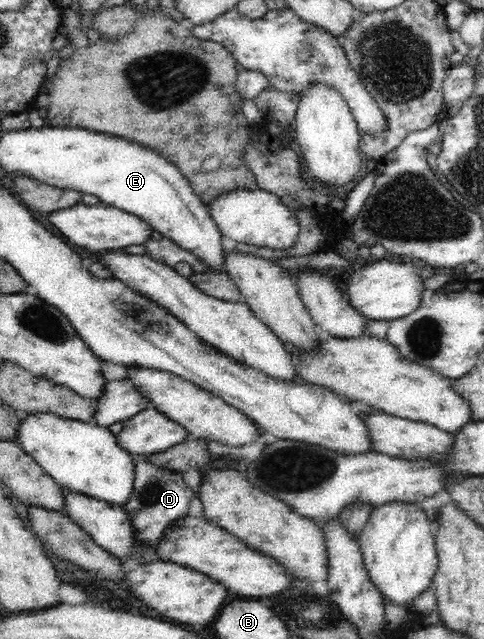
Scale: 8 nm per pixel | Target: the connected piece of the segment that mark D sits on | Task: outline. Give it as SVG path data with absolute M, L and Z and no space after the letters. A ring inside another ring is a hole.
M149 455L135 456L134 493L130 501L123 507L129 513L130 519L137 530L137 537L143 542L158 545L165 533L178 520L189 516L190 502L196 500L197 494L186 486L182 471L174 471L152 463Z

